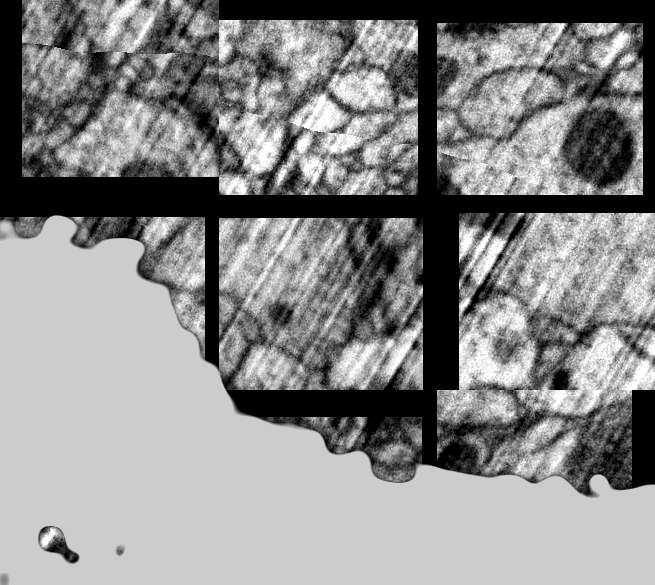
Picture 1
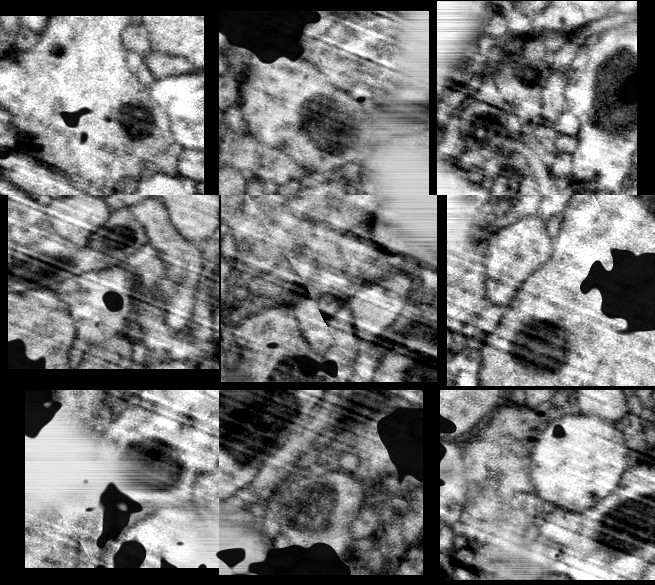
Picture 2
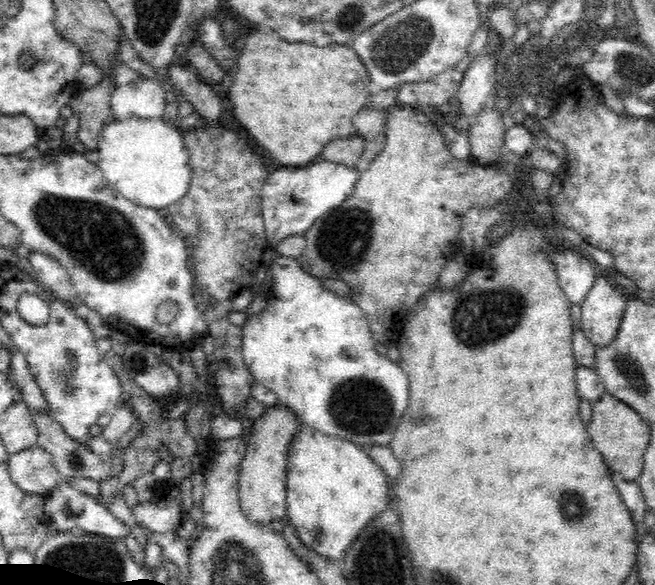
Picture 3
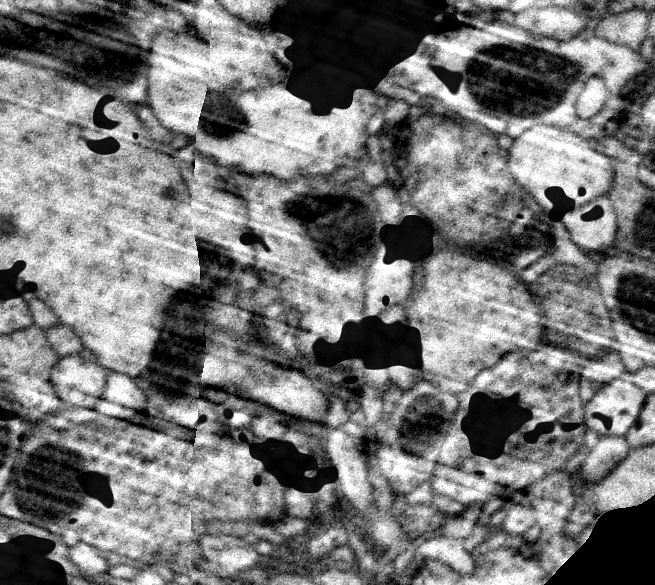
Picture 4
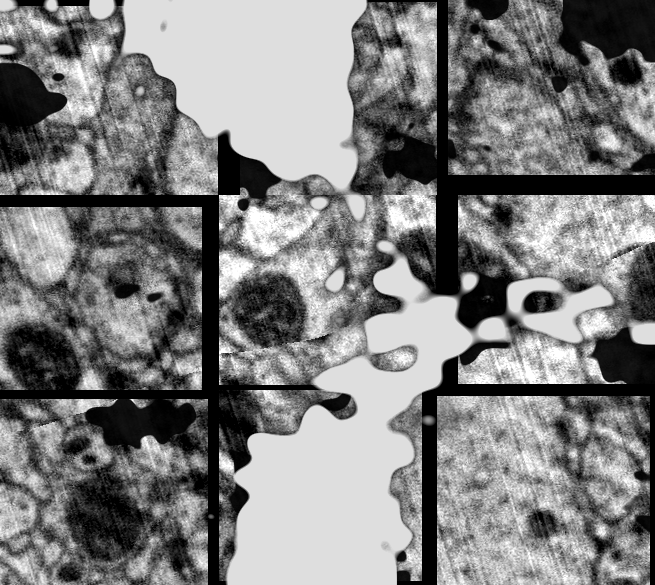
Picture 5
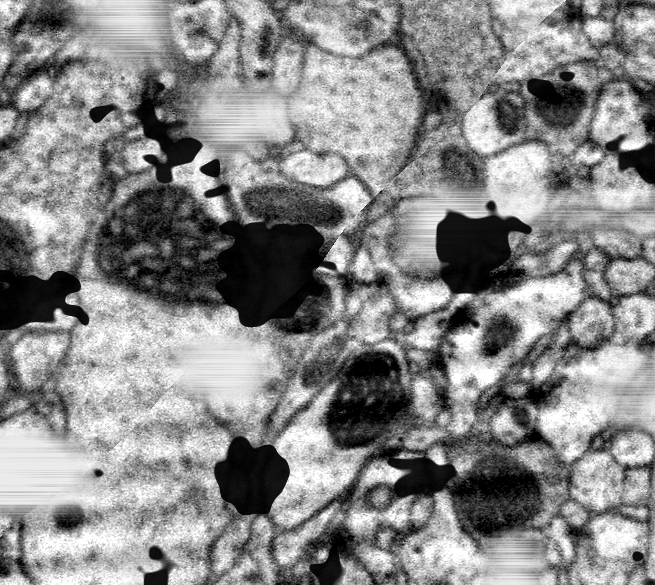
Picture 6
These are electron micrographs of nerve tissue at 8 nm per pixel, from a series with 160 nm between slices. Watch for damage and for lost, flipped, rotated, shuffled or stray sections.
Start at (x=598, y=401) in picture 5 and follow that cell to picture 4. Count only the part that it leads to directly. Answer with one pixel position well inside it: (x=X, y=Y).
(x=77, y=382)

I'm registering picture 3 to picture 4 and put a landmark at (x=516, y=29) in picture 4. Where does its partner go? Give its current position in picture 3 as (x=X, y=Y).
(x=81, y=285)

